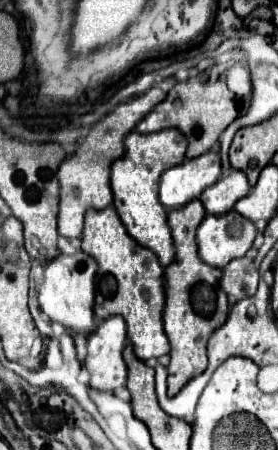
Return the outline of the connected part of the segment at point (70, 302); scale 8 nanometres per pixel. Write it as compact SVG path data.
M77 250L75 254L57 254L53 260L43 264L43 284L39 286L39 306L41 310L55 322L61 322L65 328L75 330L75 332L91 332L91 328L95 326L93 322L93 312L91 312L91 304L93 304L93 294L95 294L95 286L93 286L93 278L97 272L97 264L95 258L89 256L83 250Z

